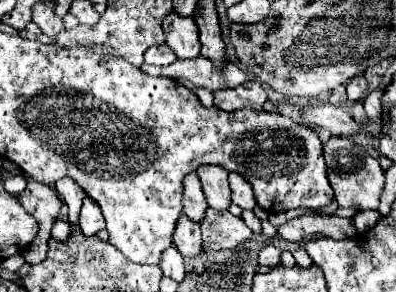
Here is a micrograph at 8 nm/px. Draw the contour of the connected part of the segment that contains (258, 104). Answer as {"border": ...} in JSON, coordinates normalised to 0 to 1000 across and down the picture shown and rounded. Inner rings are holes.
{"border":[[[621,277],[591,305],[571,312],[545,312],[540,318],[540,360],[556,366],[561,380],[596,380],[611,366],[631,373],[662,373],[672,353],[672,312],[657,284],[646,277]]]}

